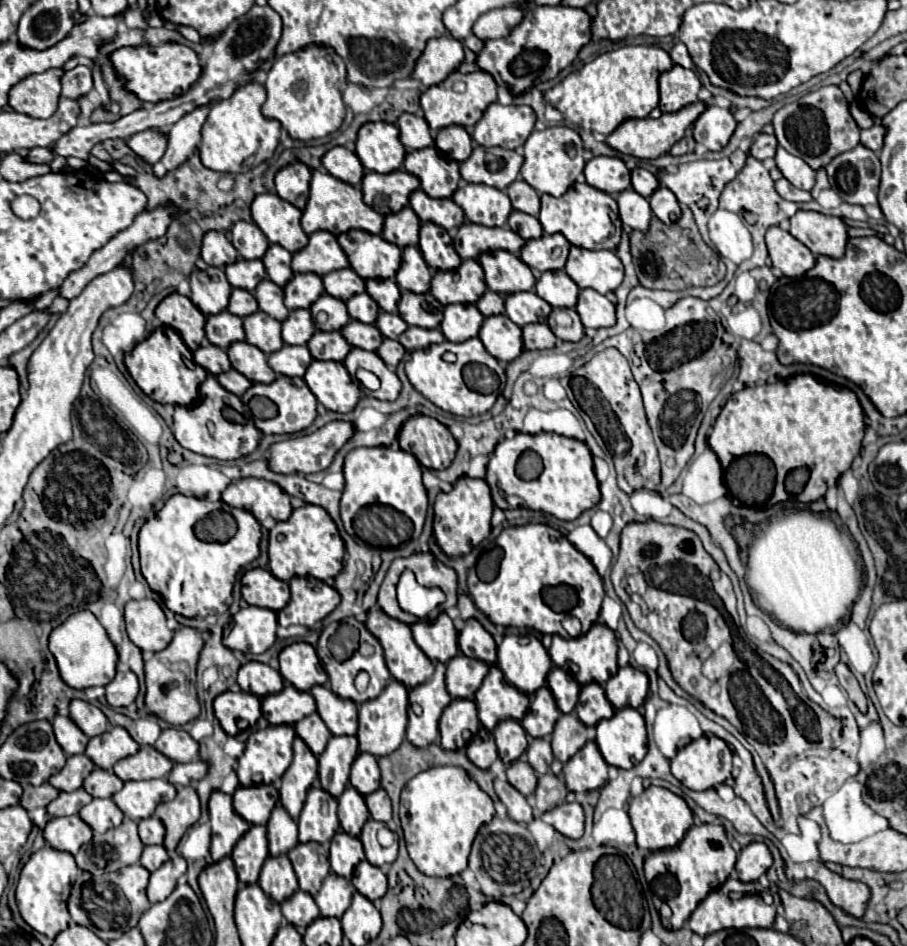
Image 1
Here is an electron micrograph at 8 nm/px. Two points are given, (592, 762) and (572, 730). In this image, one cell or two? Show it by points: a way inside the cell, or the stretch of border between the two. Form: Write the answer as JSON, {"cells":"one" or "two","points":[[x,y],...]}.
{"cells":"two","points":[[563,765],[569,762],[570,758],[573,758],[574,754],[577,754],[578,750],[581,750],[582,746],[585,746],[586,742],[593,737]]}

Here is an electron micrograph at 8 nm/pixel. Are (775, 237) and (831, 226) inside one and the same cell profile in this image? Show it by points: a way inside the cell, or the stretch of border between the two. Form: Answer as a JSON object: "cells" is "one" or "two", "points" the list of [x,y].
{"cells":"two","points":[[789,231],[790,234],[792,234],[792,236],[796,238],[796,240],[799,240],[816,257]]}

